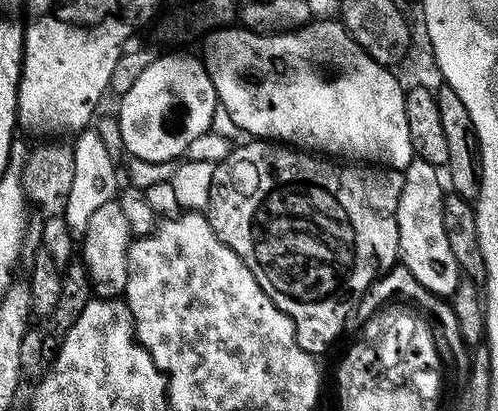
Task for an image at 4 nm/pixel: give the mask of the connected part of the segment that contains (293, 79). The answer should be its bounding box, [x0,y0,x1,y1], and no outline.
[201,18,416,170]

